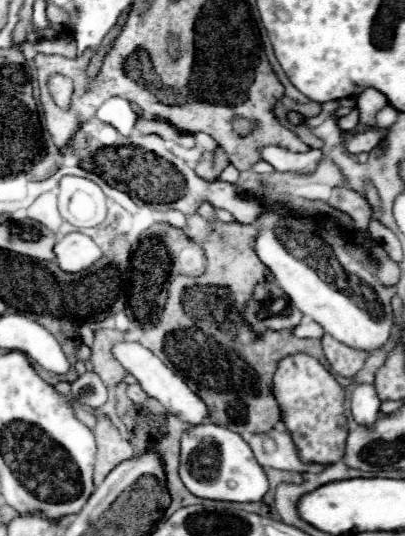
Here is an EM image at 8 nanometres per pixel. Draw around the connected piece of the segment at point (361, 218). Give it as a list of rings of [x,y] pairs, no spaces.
[[[335,187],[329,197],[329,205],[351,215],[355,221],[355,227],[363,233],[369,233],[367,225],[371,219],[371,207],[361,193],[353,191],[353,189],[345,189],[345,187]]]

